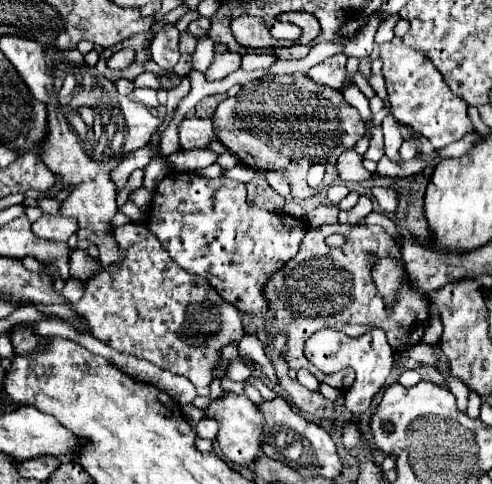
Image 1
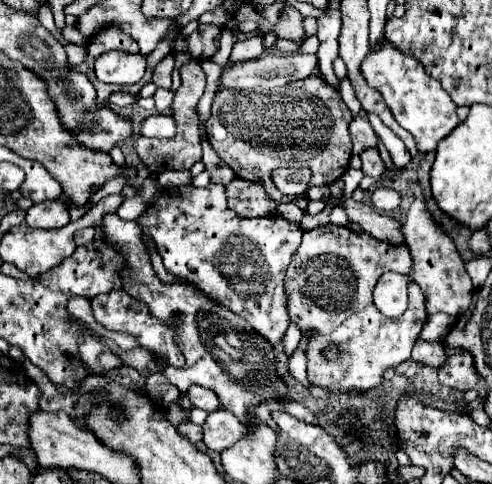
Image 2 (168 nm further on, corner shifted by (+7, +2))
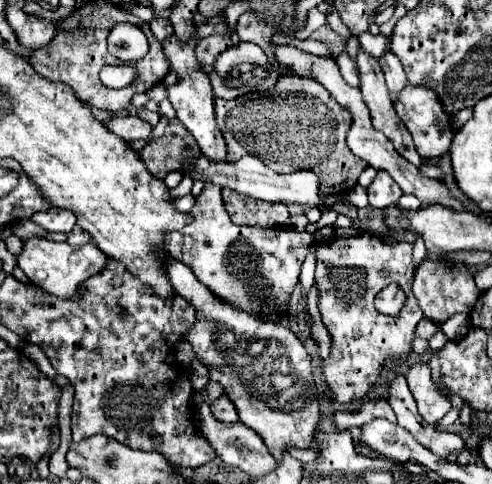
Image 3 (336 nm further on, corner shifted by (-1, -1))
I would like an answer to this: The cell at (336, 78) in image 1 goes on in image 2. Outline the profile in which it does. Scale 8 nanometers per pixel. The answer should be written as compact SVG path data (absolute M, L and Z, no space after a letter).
M268 51L260 59L244 61L240 65L224 65L224 89L250 89L250 87L282 87L316 75L316 55L292 55Z

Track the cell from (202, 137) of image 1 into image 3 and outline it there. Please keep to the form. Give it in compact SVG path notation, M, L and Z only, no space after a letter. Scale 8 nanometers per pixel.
M114 116L114 118L106 120L104 126L112 134L120 136L126 142L132 142L132 140L148 140L152 136L152 128L144 120L140 120L138 116Z

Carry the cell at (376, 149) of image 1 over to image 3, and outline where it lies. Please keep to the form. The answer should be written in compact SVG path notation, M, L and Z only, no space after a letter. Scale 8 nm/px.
M378 172L376 180L368 188L368 196L370 196L372 208L384 208L384 204L398 202L398 198L402 196L402 190L386 172Z

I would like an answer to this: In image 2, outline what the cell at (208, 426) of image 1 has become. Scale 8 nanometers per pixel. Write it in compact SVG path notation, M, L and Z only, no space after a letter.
M224 409L210 413L202 427L204 427L206 447L218 453L222 449L228 449L228 445L234 445L240 437L246 435L246 427L242 425L242 433L240 433L240 421L236 421L236 417L232 417L232 413Z

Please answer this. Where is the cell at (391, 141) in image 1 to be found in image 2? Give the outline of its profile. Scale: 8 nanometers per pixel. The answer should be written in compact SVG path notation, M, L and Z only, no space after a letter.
M409 181L409 186L415 196L414 203L408 211L408 221L404 223L404 237L408 243L408 249L412 253L412 275L410 281L416 281L426 297L426 309L428 315L444 311L450 317L458 317L468 311L472 303L472 281L464 269L464 261L460 259L452 239L432 221L430 213L426 211L424 197L421 188Z

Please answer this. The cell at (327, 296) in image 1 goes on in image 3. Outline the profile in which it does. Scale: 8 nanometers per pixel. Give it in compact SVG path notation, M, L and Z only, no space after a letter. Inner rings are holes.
M354 236L346 240L330 238L318 246L316 258L320 314L332 342L330 356L324 360L322 370L332 396L342 404L350 404L368 394L388 358L402 358L412 352L410 342L414 340L414 328L424 318L412 296L412 246L408 242L386 246L372 236ZM392 282L406 294L406 302L398 316L386 316L374 308L376 294Z

